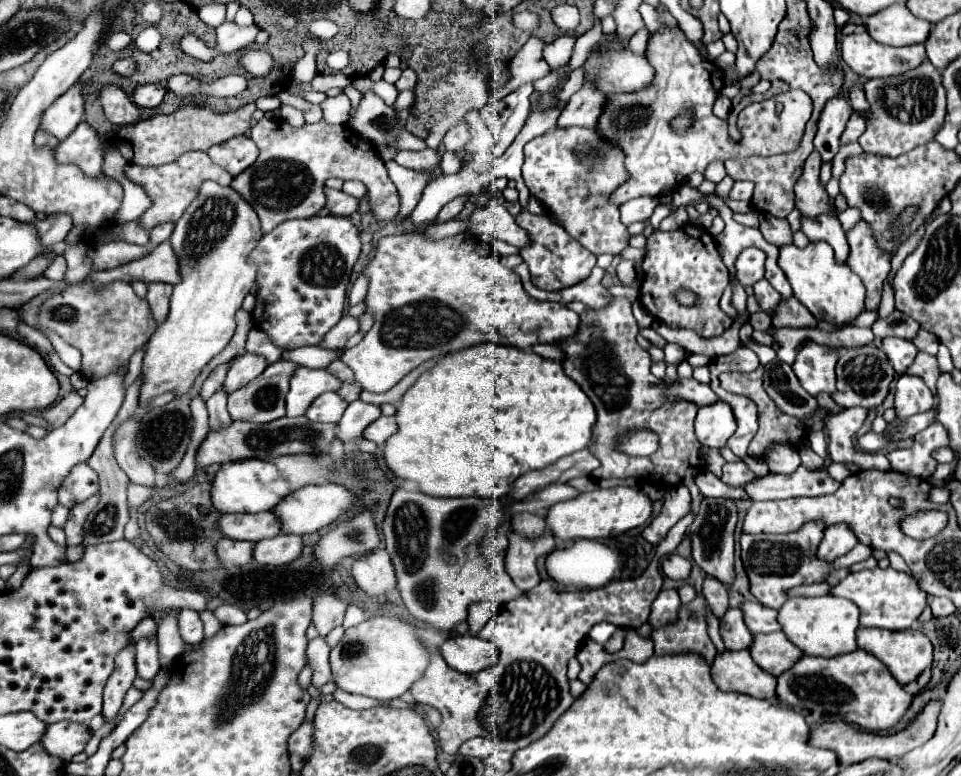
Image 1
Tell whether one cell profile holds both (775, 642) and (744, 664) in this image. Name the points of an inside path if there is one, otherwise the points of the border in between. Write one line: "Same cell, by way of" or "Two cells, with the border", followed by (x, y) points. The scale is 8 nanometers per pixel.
Two cells, with the border (750, 650), (752, 659), (754, 659), (754, 661), (760, 667), (763, 667), (764, 671), (767, 671), (768, 673), (775, 675), (777, 678)

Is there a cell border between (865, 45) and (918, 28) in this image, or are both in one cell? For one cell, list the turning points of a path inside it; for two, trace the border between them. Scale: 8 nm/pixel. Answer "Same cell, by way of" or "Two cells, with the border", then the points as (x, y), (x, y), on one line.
Two cells, with the border (863, 29), (867, 30), (867, 32), (876, 41), (878, 41), (878, 43), (883, 43), (884, 45), (903, 47), (912, 46), (915, 44), (924, 44)

